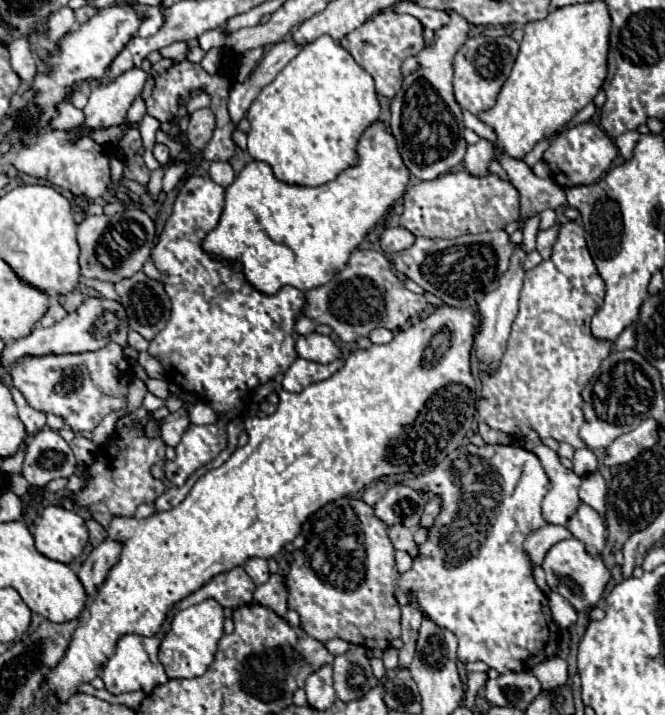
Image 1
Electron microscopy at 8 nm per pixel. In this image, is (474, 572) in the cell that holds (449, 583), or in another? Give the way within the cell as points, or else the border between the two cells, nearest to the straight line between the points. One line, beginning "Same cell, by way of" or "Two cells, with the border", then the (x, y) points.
Same cell, by way of (448, 581)

